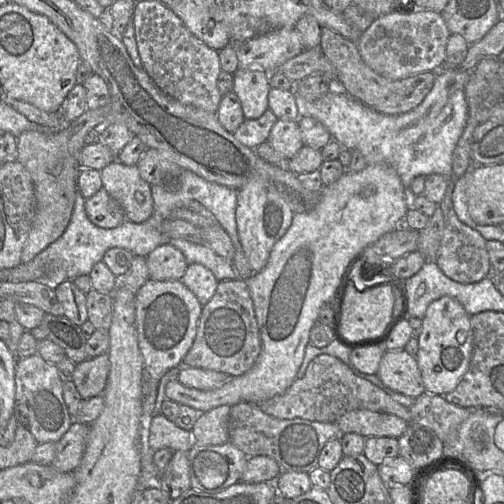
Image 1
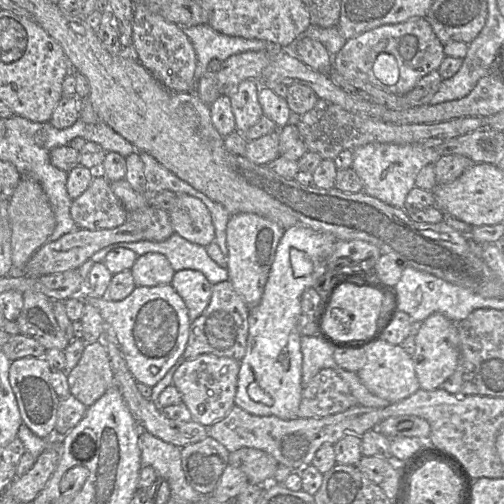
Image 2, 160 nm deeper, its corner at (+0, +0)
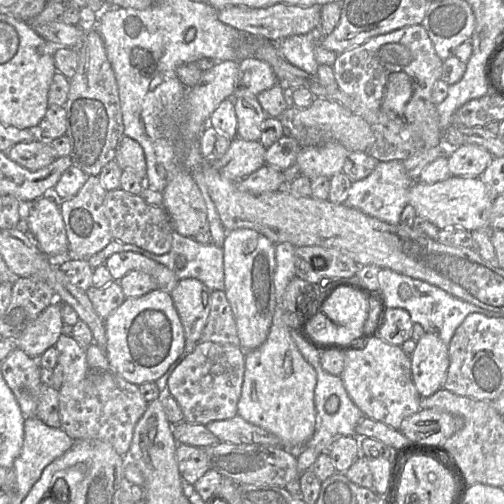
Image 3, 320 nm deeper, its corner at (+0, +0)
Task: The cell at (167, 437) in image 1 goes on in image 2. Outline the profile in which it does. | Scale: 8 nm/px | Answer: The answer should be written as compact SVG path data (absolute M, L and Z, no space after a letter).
M142 429L139 438L141 462L155 469L157 476L168 482L171 497L196 503L203 494L194 490L182 469L181 448L167 443Z

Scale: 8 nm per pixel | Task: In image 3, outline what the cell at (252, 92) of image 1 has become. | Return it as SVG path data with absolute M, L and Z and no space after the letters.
M242 96L234 99L237 118L237 137L246 141L259 141L261 125L266 118L256 96Z

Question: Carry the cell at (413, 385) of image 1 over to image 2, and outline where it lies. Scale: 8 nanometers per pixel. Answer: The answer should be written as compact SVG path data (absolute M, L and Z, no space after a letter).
M381 338L373 341L364 350L366 363L357 372L357 375L370 393L387 400L389 403L395 403L420 389L413 359L401 345L390 344Z

